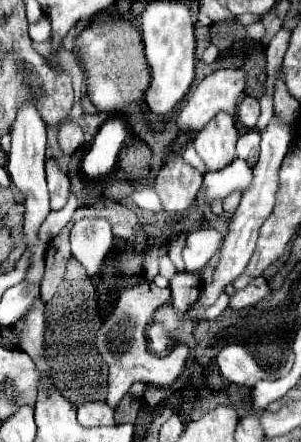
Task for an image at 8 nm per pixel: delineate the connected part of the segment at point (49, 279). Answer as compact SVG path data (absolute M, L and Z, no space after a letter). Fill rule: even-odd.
M65 229L63 233L55 235L49 241L49 249L47 249L47 257L45 257L47 271L45 271L43 289L41 289L45 301L49 301L55 295L55 291L57 291L61 279L63 279L65 263L67 263L69 257L71 257L71 251L69 251L69 231Z

